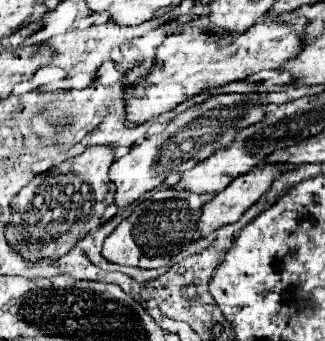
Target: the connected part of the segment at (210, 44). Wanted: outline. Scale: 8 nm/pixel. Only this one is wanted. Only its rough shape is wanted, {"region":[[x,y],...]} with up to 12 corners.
{"region":[[266,17],[244,35],[184,25],[126,85],[142,125],[206,89],[302,51],[306,19]]}

